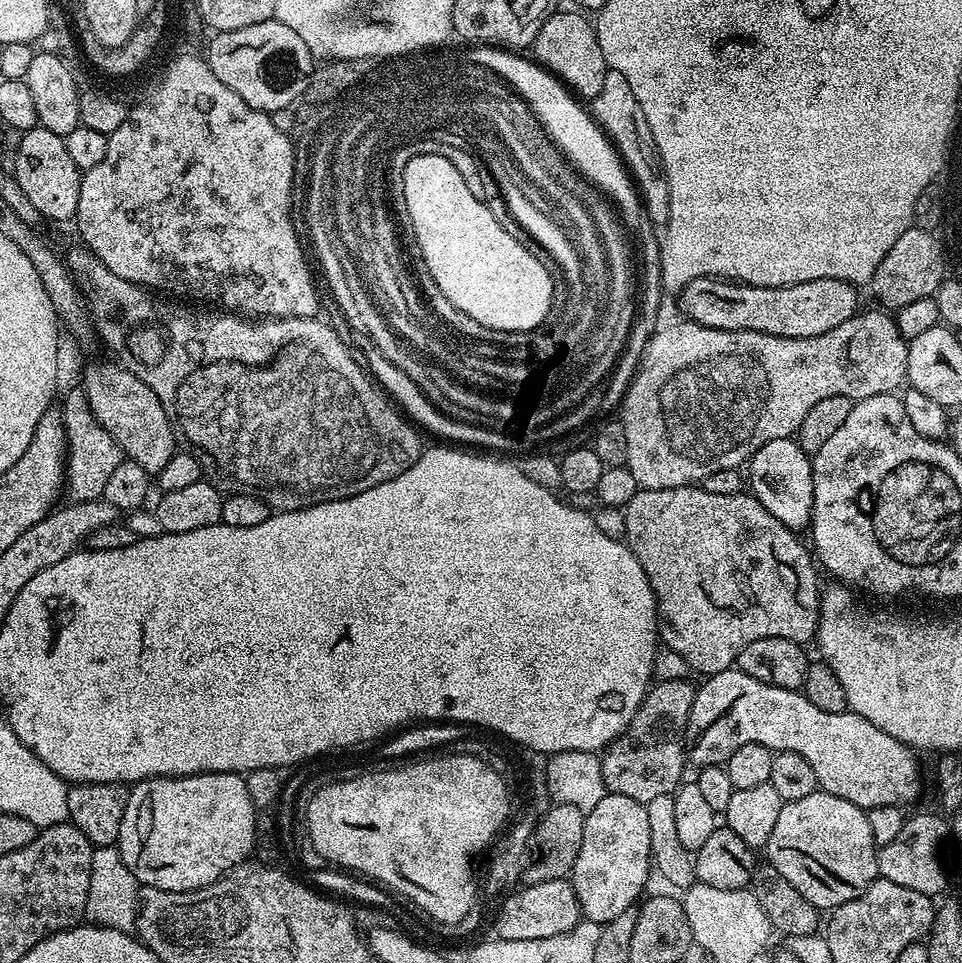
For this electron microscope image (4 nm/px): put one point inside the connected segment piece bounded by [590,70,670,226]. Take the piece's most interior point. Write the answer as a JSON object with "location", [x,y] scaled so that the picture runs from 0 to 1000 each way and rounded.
{"location":[638,112]}

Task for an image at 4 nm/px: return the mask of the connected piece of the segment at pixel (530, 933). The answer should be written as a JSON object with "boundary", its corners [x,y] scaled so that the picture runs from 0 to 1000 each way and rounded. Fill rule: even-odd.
{"boundary":[[[594,913],[545,918],[536,923],[537,926],[529,925],[519,936],[521,939],[516,947],[515,971],[521,976],[576,974],[576,970],[591,968],[605,954],[603,938],[595,923]]]}

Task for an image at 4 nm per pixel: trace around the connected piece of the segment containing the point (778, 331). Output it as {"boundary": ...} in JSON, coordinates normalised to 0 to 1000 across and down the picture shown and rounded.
{"boundary":[[[731,287],[719,291],[706,304],[707,320],[714,331],[742,343],[780,343],[813,351],[846,351],[875,339],[895,323],[891,296],[871,289],[846,289],[846,293],[818,295],[812,299],[789,299]]]}

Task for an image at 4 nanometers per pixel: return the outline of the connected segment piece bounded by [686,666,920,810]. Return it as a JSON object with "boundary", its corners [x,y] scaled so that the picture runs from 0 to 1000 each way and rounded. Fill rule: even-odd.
{"boundary":[[[764,692],[735,703],[731,709],[725,713],[723,724],[717,733],[713,761],[713,785],[723,795],[752,795],[757,792],[759,783],[767,779],[767,775],[787,773],[801,777],[804,782],[834,783],[834,787],[842,791],[842,800],[846,800],[848,813],[856,821],[871,825],[871,829],[879,829],[879,833],[888,833],[888,837],[893,839],[901,841],[909,837],[930,835],[945,837],[955,829],[956,793],[952,790],[953,782],[943,773],[933,771],[933,766],[925,766],[921,758],[913,758],[909,750],[900,750],[900,746],[880,737],[859,741],[859,737],[850,737],[846,729],[839,727],[835,718],[788,708],[788,704],[780,704],[780,700]]]}

